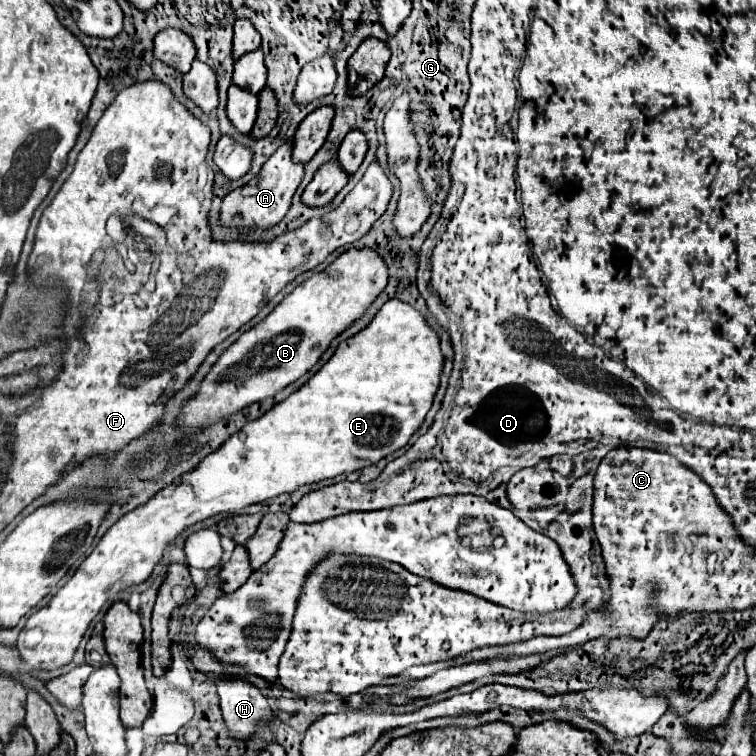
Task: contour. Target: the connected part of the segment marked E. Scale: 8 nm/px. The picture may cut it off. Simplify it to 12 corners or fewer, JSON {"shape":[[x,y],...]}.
{"shape":[[386,301],[296,393],[118,519],[16,643],[68,665],[186,527],[406,447],[444,353]]}

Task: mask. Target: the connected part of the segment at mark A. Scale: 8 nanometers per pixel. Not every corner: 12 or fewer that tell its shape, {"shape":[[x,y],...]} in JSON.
{"shape":[[286,141],[224,197],[224,225],[270,227],[290,209],[304,163]]}

